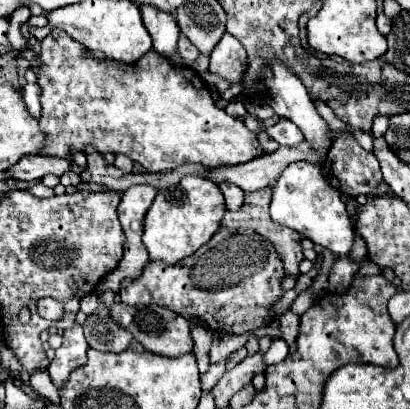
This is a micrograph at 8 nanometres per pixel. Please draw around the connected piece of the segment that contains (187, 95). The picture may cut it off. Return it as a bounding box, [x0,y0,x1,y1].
[32,28,266,172]

